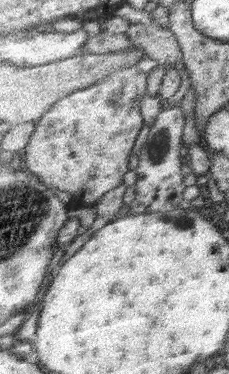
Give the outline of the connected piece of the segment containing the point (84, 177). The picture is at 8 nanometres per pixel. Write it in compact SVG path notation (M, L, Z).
M132 67L118 71L97 85L59 101L37 122L34 137L25 152L28 169L32 170L33 174L39 175L50 187L68 191L75 200L85 199L87 193L99 193L99 201L101 201L110 191L123 185L125 175L131 171L129 161L135 154L133 147L146 124L141 101L147 94L147 85L149 85L149 74Z

